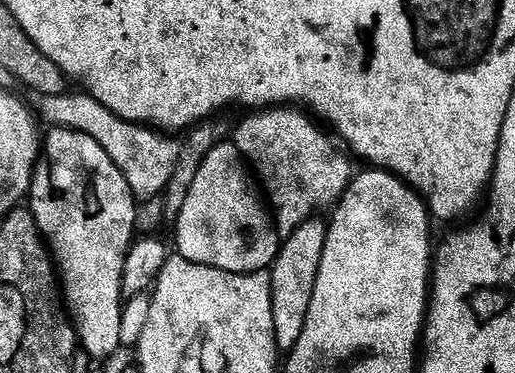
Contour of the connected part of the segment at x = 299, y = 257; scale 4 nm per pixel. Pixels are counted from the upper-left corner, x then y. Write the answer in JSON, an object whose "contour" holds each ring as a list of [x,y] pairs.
{"contour":[[[315,217],[304,221],[293,233],[285,236],[284,242],[278,248],[278,256],[270,271],[272,285],[272,317],[274,318],[274,336],[278,342],[278,350],[289,353],[300,341],[300,333],[304,333],[304,321],[308,321],[308,309],[312,305],[312,293],[316,289],[316,273],[320,273],[320,257],[324,257],[324,241],[326,240],[327,220]]]}

